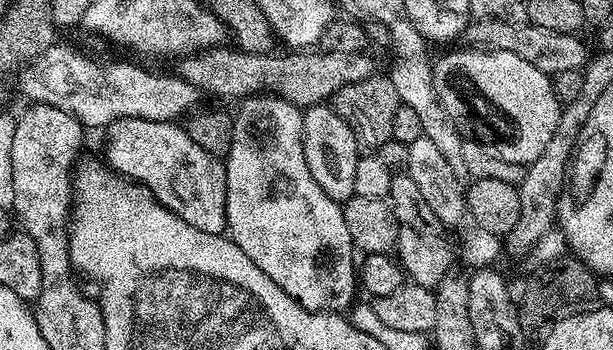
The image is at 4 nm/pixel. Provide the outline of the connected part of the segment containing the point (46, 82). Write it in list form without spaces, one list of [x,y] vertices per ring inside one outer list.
[[[63,42],[53,44],[41,56],[28,61],[19,69],[19,76],[20,92],[29,96],[32,104],[58,106],[58,110],[66,110],[66,114],[70,114],[88,130],[107,129],[108,125],[122,118],[176,122],[187,117],[202,97],[201,90],[183,80],[179,74],[163,76],[160,72],[147,72],[124,60],[99,64],[83,56],[78,49],[67,48]]]

